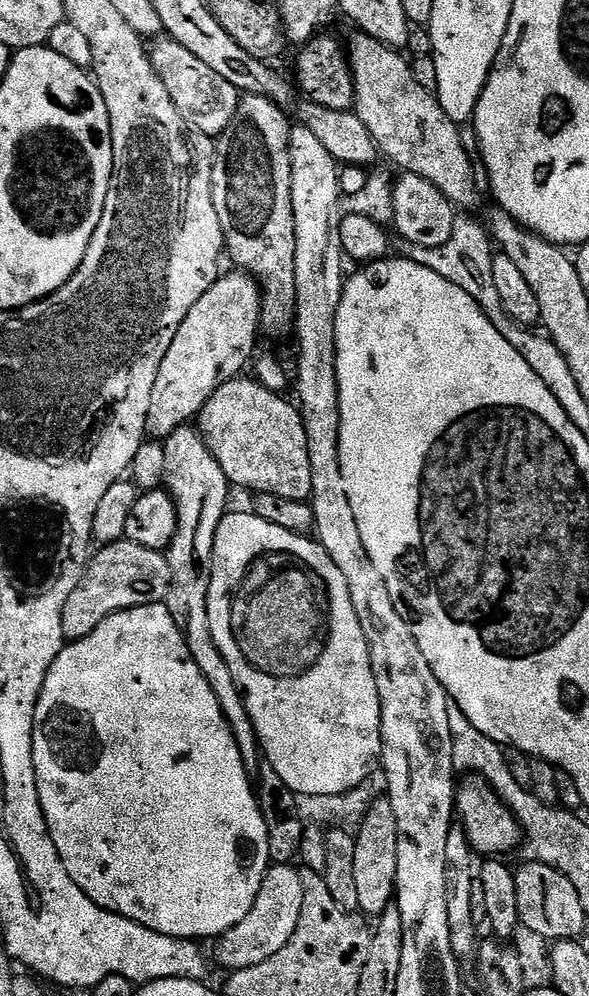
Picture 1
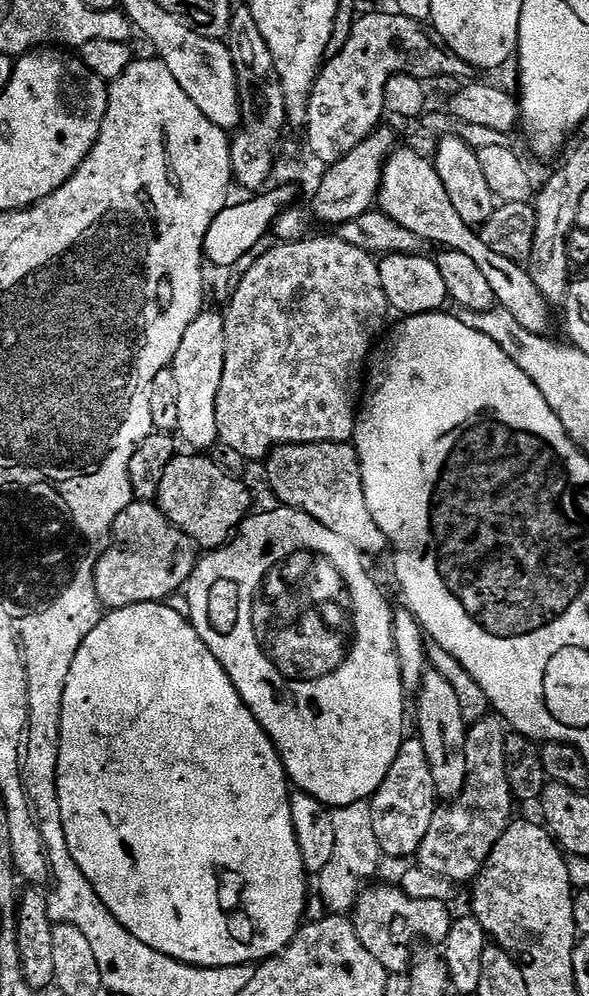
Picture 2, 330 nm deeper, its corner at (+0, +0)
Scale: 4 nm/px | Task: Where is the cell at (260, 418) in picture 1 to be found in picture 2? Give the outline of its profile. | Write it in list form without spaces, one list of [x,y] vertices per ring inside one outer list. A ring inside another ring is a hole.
[[[282,444],[272,449],[266,457],[268,464],[268,484],[277,496],[279,503],[285,508],[297,508],[314,518],[326,530],[338,534],[338,538],[350,542],[362,554],[376,556],[387,547],[387,540],[378,530],[374,518],[370,514],[370,506],[366,506],[366,494],[362,486],[360,459],[355,447],[347,444]]]

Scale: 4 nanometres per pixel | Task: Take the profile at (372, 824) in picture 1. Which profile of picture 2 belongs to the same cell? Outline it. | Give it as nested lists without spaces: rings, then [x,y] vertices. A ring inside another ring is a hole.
[[[405,739],[404,745],[398,750],[398,758],[394,758],[394,766],[390,766],[390,774],[386,774],[382,786],[378,786],[370,803],[372,805],[374,833],[381,853],[385,857],[415,857],[422,846],[422,838],[426,838],[426,830],[430,830],[430,822],[434,822],[434,814],[438,807],[434,777],[430,775],[430,761],[426,759],[426,746],[422,746],[420,739]]]

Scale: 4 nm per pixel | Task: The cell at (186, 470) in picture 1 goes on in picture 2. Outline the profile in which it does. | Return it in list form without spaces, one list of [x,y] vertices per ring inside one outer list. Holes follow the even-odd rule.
[[[202,310],[186,334],[182,334],[182,343],[178,354],[171,362],[172,373],[178,386],[178,426],[179,439],[189,444],[192,450],[208,450],[219,441],[218,422],[216,421],[216,403],[218,386],[222,386],[222,366],[226,366],[226,334],[224,318],[219,311]]]

